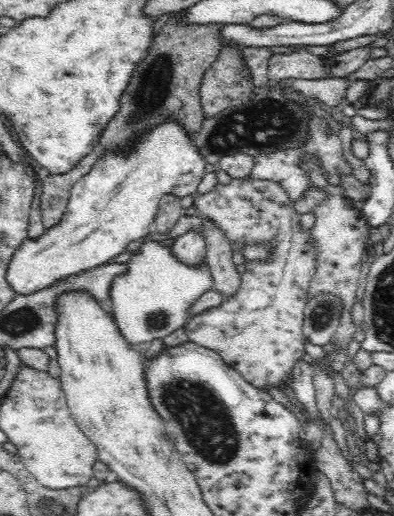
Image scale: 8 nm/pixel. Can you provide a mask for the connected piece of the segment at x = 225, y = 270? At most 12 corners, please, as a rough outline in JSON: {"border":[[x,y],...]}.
{"border":[[210,217],[203,262],[216,290],[227,297],[242,288],[234,241]]}

